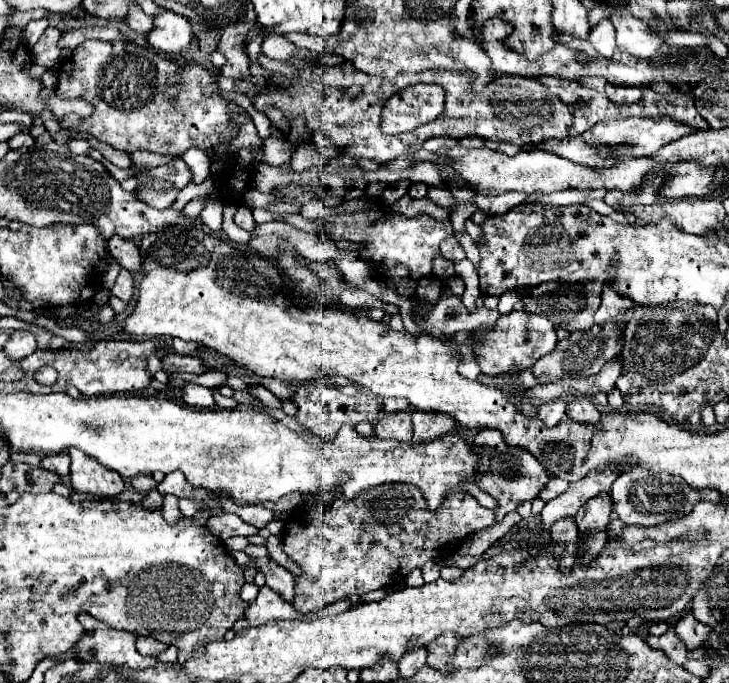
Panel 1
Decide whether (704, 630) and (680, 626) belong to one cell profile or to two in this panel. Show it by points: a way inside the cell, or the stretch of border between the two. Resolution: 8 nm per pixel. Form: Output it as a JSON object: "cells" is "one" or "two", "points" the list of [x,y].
{"cells":"one","points":[[702,635],[695,639]]}

